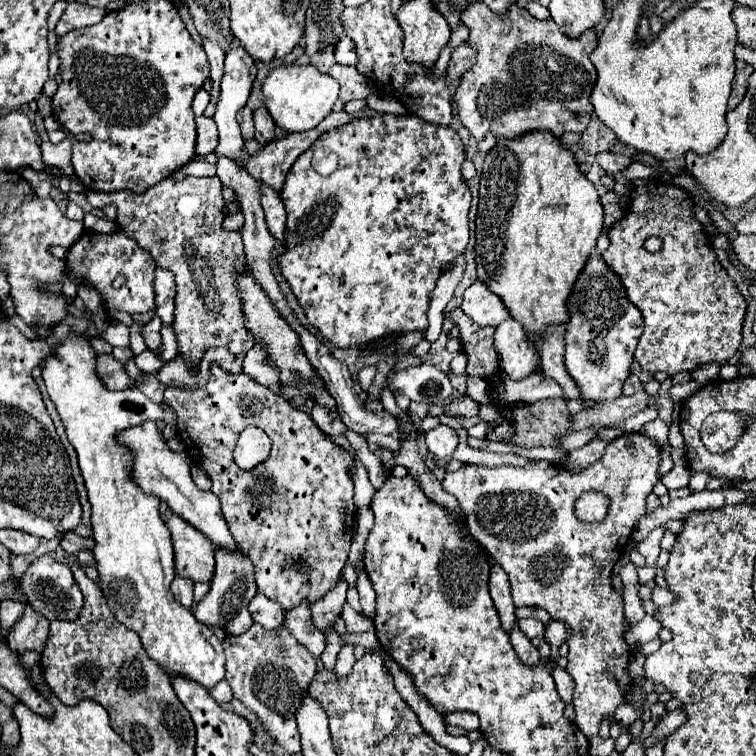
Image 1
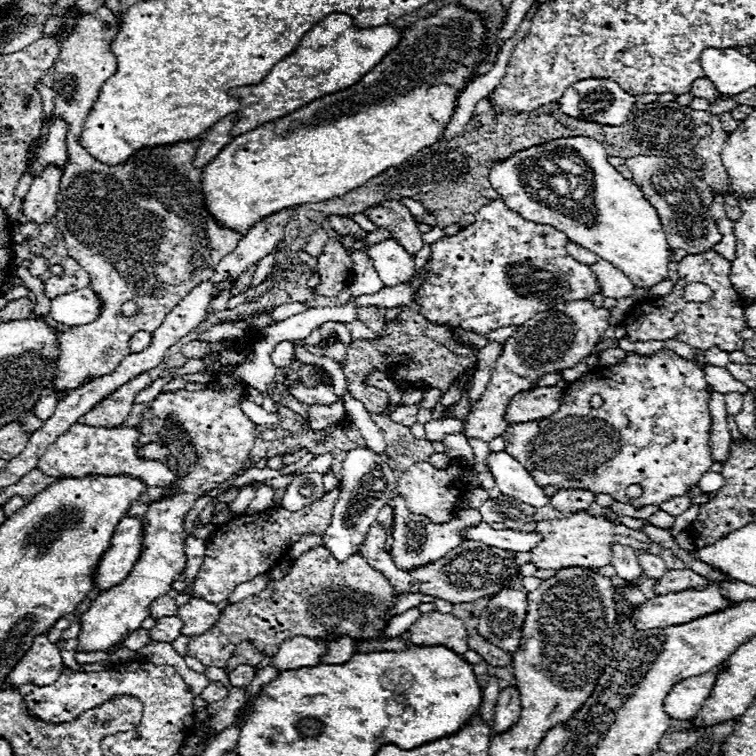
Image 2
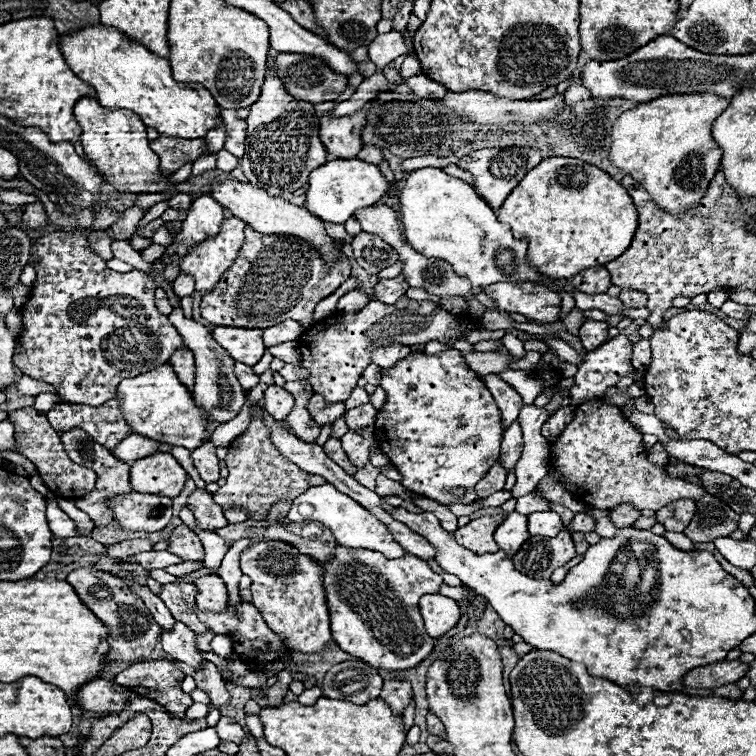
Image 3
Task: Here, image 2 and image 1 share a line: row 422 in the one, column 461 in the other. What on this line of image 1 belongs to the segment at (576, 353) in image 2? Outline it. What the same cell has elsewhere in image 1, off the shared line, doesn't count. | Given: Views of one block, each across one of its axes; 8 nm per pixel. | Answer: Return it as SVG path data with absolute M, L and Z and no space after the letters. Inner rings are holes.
M624 434L608 444L598 462L580 472L570 472L548 460L532 460L526 466L464 464L460 470L446 474L442 480L442 488L460 502L470 534L510 576L514 604L544 608L552 620L560 620L570 626L570 634L566 636L570 646L566 670L576 682L572 696L576 710L574 722L586 738L596 736L604 720L616 724L616 708L630 704L628 690L632 686L632 678L628 676L626 666L632 654L624 640L624 632L628 632L630 624L624 618L622 592L612 586L612 566L620 560L624 548L628 546L636 522L646 514L646 496L660 480L658 462L660 448L654 446L648 436ZM586 490L600 490L608 496L610 512L602 522L586 524L574 516L574 502Z

